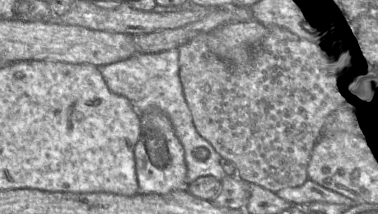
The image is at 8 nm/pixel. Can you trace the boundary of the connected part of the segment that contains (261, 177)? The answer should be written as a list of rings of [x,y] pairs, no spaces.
[[[269,26],[268,34],[252,51],[252,58],[248,67],[233,67],[227,62],[215,56],[208,48],[209,33],[199,34],[189,42],[181,45],[179,49],[179,77],[183,88],[183,93],[187,105],[191,111],[194,126],[197,132],[221,155],[234,163],[237,169],[237,176],[249,184],[256,184],[266,188],[274,193],[285,189],[294,188],[303,185],[308,178],[308,164],[311,158],[312,150],[320,136],[322,128],[331,112],[339,106],[351,102],[360,97],[359,89],[351,76],[343,60],[335,55],[331,55],[325,50],[308,43],[288,30],[279,26]]]

